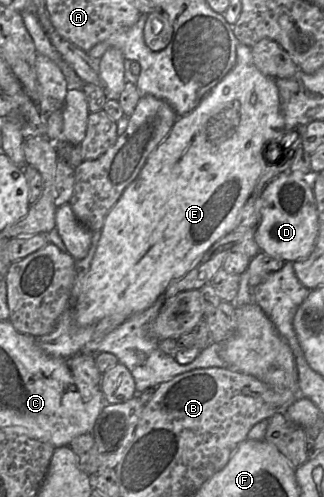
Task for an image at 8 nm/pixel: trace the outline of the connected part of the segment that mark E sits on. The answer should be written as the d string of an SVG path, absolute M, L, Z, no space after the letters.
M239 42L234 67L201 100L199 105L187 115L178 117L170 133L147 159L138 176L125 188L114 207L107 214L101 236L89 269L80 283L79 296L71 302L74 320L80 327L90 326L111 316L123 315L126 319L146 310L164 293L175 280L191 270L202 255L219 239L233 232L240 222L241 211L251 196L258 179L268 165L265 157L266 147L286 133L284 117L280 109L280 98L275 78L263 74L254 64L250 46Z

